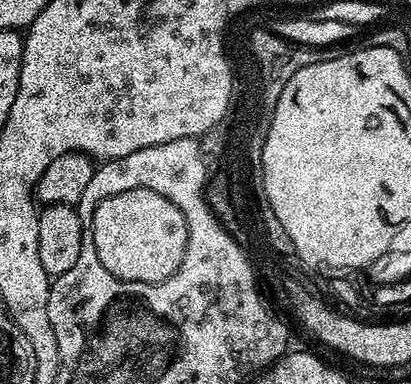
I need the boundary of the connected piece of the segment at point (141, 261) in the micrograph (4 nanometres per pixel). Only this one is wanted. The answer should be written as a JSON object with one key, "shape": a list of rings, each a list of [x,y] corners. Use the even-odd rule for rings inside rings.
{"shape":[[[128,189],[102,200],[94,212],[92,231],[102,266],[128,282],[158,283],[168,279],[180,267],[188,239],[181,210],[152,189]]]}

